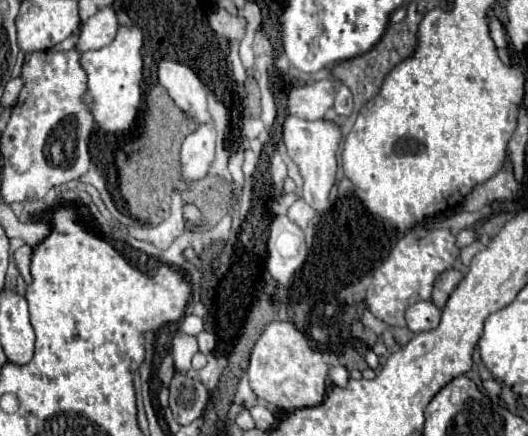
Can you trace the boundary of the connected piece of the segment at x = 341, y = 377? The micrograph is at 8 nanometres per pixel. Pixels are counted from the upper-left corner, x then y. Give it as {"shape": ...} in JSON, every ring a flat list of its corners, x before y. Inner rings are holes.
{"shape":[[337,366,329,372,329,382,333,386,347,386,347,380,349,380,349,372,345,366]]}

